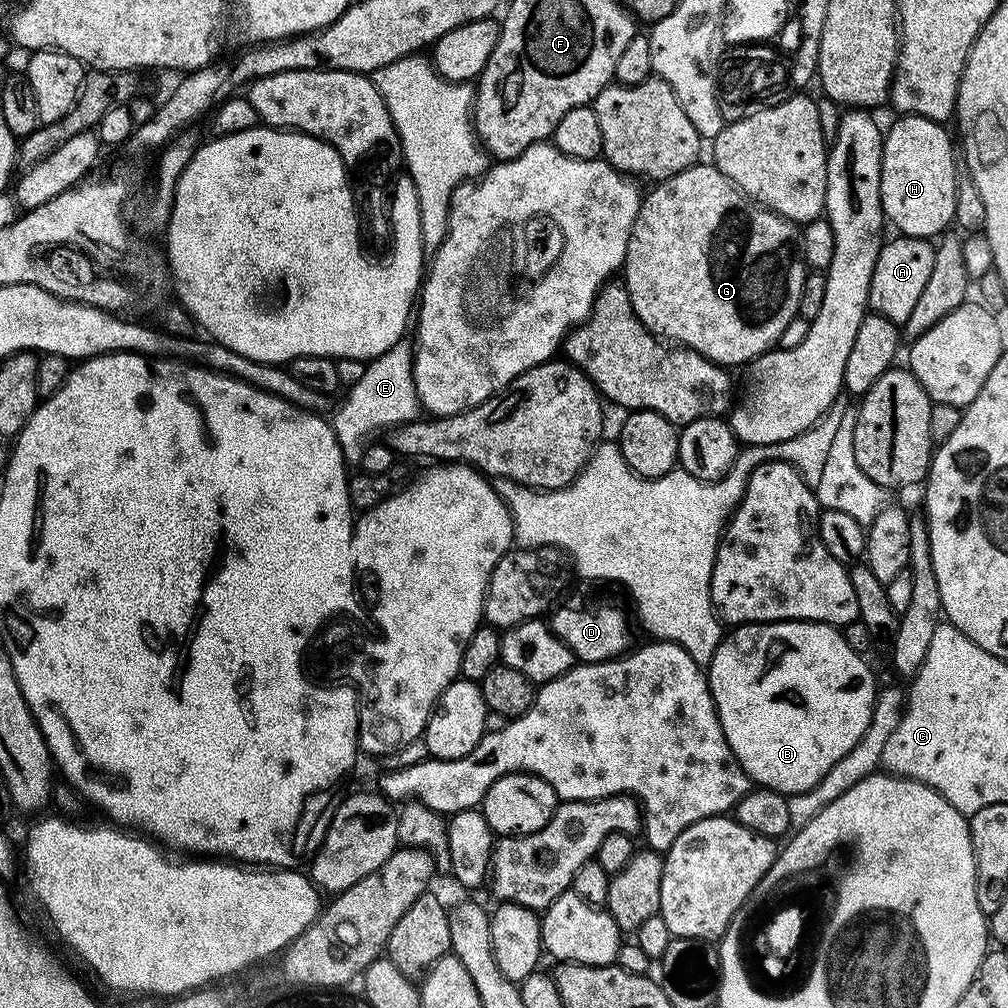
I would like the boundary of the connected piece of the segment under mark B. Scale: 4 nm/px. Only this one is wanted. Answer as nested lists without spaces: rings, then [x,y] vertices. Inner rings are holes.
[[[815,619],[810,620],[778,620],[767,624],[742,624],[731,629],[732,633],[721,639],[716,647],[716,653],[711,662],[706,666],[708,685],[712,691],[712,701],[716,704],[716,713],[722,726],[722,734],[734,754],[734,758],[742,766],[742,770],[748,775],[753,785],[761,788],[769,788],[775,792],[782,792],[790,797],[799,792],[810,790],[822,782],[827,772],[838,763],[844,755],[854,750],[856,744],[866,734],[870,726],[872,708],[878,693],[878,685],[868,669],[868,664],[863,655],[854,650],[846,642],[843,631],[839,627],[833,627],[831,623],[816,624]]]

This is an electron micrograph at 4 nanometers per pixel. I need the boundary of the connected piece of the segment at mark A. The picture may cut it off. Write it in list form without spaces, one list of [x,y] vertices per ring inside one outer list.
[[[923,236],[895,237],[883,245],[878,254],[878,262],[874,266],[874,274],[870,282],[868,306],[873,313],[885,316],[890,322],[902,326],[906,318],[914,311],[914,305],[930,279],[930,270],[934,270],[934,254],[936,253],[933,241]]]

